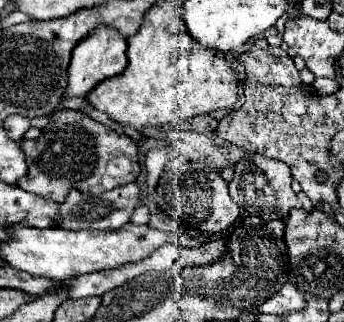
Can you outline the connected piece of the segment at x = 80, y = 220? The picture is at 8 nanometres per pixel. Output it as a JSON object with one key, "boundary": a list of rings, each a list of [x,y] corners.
{"boundary":[[[137,182],[113,188],[109,192],[99,194],[99,196],[73,192],[61,204],[63,228],[67,228],[67,230],[83,230],[83,228],[91,228],[91,230],[117,230],[117,228],[125,226],[131,220],[131,214],[137,208],[139,202],[141,202],[141,188],[139,188]]]}

